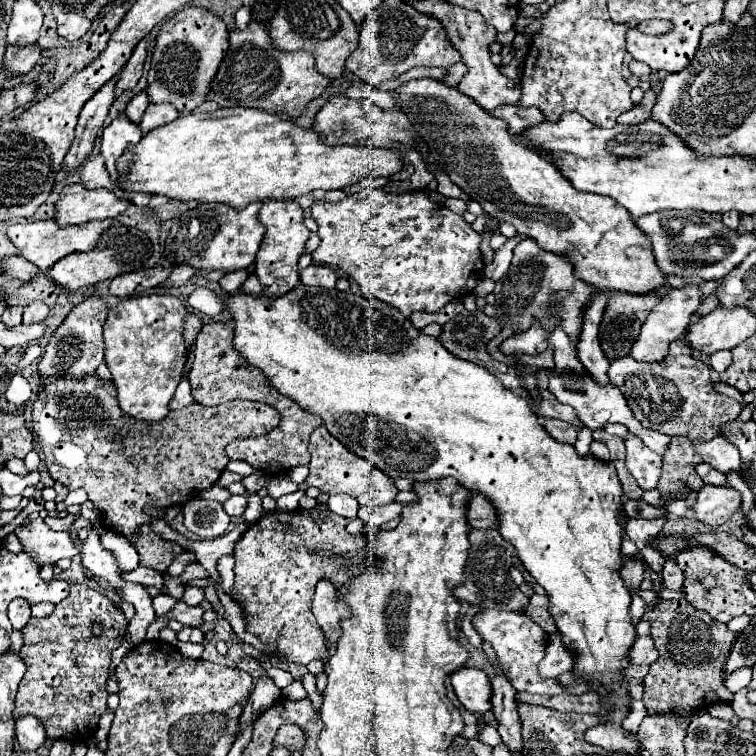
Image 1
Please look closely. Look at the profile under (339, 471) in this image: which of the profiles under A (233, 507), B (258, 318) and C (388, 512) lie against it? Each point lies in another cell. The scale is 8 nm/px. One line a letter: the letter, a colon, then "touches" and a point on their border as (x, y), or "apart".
A: apart
B: touches (355, 453)
C: touches (378, 505)

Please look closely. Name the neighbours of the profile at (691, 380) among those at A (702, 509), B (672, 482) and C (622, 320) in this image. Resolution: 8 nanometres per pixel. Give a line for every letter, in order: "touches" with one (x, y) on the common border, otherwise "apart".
A: apart
B: touches (682, 435)
C: touches (619, 357)

